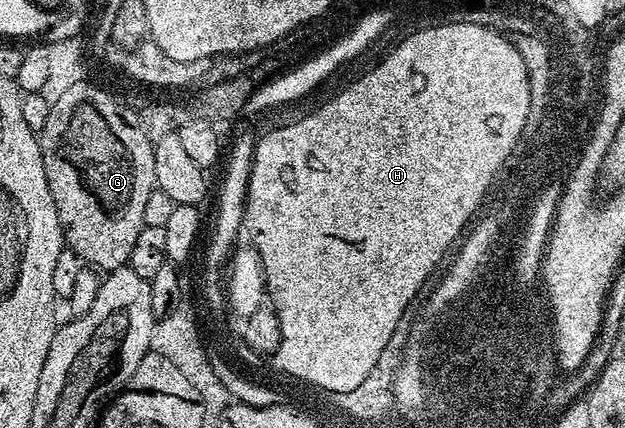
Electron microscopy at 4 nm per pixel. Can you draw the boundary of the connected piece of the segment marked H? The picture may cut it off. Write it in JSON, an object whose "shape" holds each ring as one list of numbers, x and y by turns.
{"shape":[[473,23,423,29,396,43,395,49,376,68,357,77,348,88,341,89,316,112,303,114,303,124,289,126,287,132,275,132,271,140,264,139,262,146,254,150,247,190,251,205,249,234,255,235,257,241,263,280,273,290,274,298,279,300,281,334,285,339,282,361,287,369,300,372,306,380,319,380,326,388,352,388,353,382,359,379,372,379,371,371,378,366,383,351,390,346,403,315,408,315,420,290,436,275,435,267,444,263,443,255,456,247,465,229,484,207,488,198,483,195,483,188,487,188,491,172,499,168,499,160,507,156,507,148,515,144,515,136,519,136,519,128,523,128,523,116,527,116,527,76,523,76,523,64,519,64,512,41,502,31,494,28,494,32,483,24]]}

